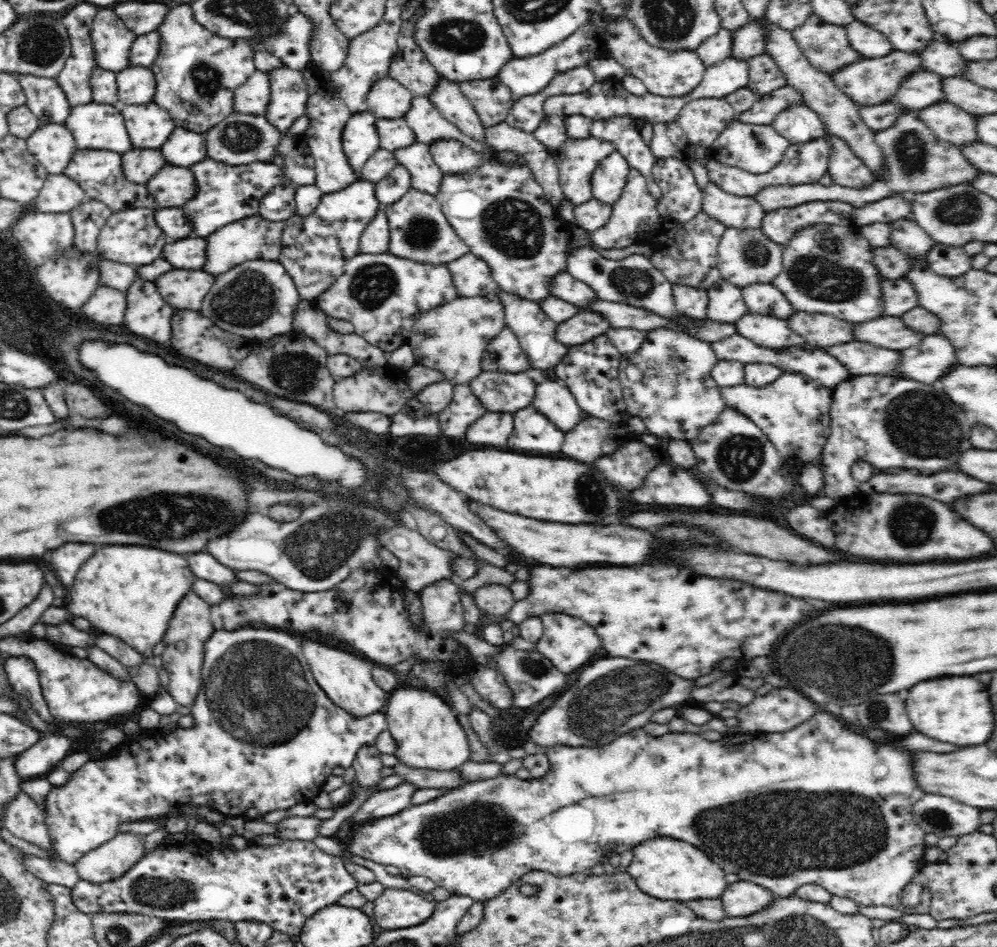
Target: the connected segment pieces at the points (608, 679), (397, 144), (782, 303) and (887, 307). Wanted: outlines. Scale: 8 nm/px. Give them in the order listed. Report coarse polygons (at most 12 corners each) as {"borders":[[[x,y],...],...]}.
{"borders":[[[602,658],[529,736],[601,747],[693,682],[644,660]],[[404,117],[377,119],[380,148],[394,152],[417,136]],[[772,283],[741,287],[748,312],[778,316],[795,312]],[[883,279],[883,316],[920,307],[908,279]]]}

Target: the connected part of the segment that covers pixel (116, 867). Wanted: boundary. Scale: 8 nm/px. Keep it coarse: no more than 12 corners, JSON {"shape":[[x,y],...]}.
{"shape":[[119,832],[74,863],[79,878],[105,883],[144,856],[144,837]]}

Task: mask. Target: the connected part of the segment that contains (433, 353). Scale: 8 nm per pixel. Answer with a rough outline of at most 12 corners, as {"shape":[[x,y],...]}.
{"shape":[[497,292],[413,319],[416,364],[468,385],[505,327]]}

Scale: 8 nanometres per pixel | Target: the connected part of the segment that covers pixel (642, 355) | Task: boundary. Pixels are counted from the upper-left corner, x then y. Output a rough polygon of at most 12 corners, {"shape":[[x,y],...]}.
{"shape":[[654,328],[624,354],[631,416],[690,441],[726,408],[712,345]]}

